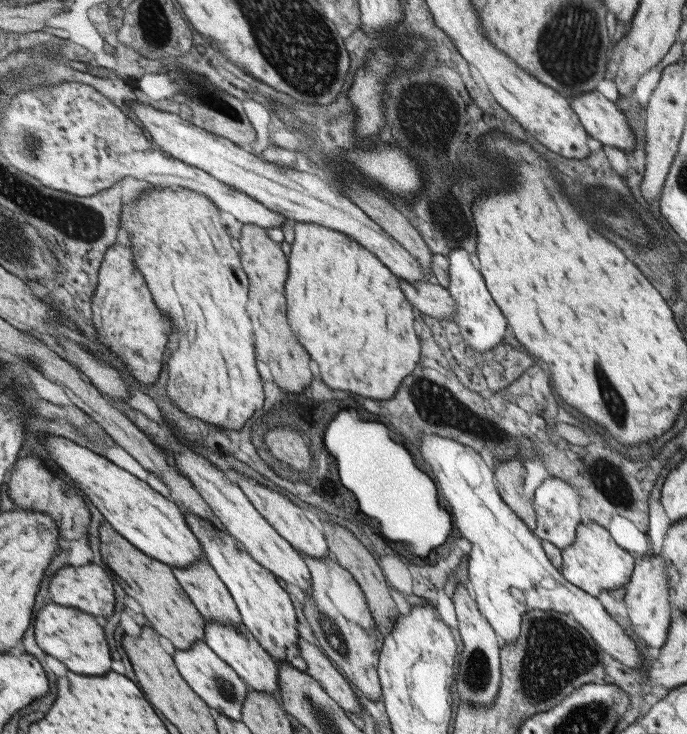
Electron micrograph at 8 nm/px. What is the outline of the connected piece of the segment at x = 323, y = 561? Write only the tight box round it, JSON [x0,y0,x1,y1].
[302,555,382,701]

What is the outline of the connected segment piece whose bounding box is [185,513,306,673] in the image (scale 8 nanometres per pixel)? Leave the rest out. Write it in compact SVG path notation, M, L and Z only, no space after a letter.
M185 513L185 516L199 541L202 542L204 559L218 574L222 584L229 589L234 603L239 607L239 612L242 613L242 624L276 662L286 662L305 673L306 662L303 662L301 649L298 647L295 612L287 592L279 588L279 584L275 582L274 574L263 568L245 550L245 547L224 530L219 530L195 514Z

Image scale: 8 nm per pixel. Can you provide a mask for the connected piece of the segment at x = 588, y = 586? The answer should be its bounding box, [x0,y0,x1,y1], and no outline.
[559,522,634,597]

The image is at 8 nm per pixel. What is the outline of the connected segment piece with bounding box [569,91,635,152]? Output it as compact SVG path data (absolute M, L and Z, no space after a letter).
M598 91L571 98L569 103L591 138L605 146L619 148L623 152L631 150L631 144L635 144L635 140L629 118L615 107L615 103Z

